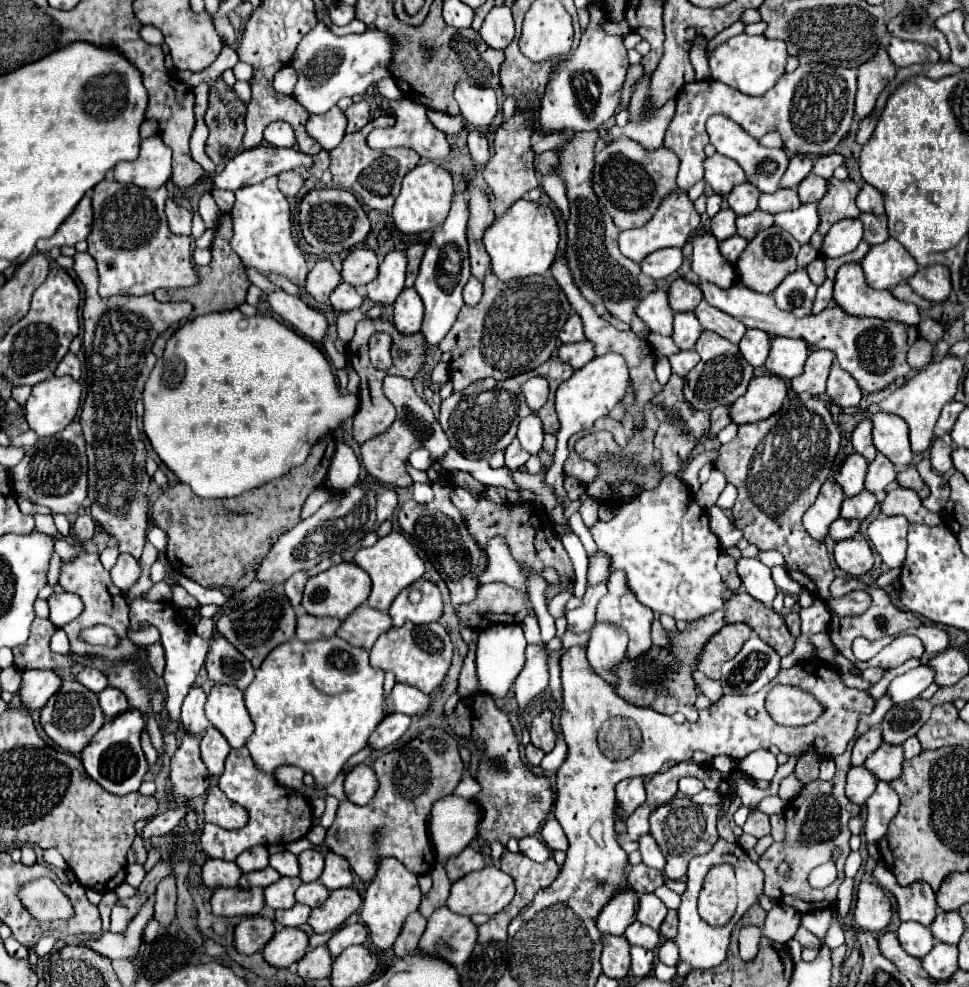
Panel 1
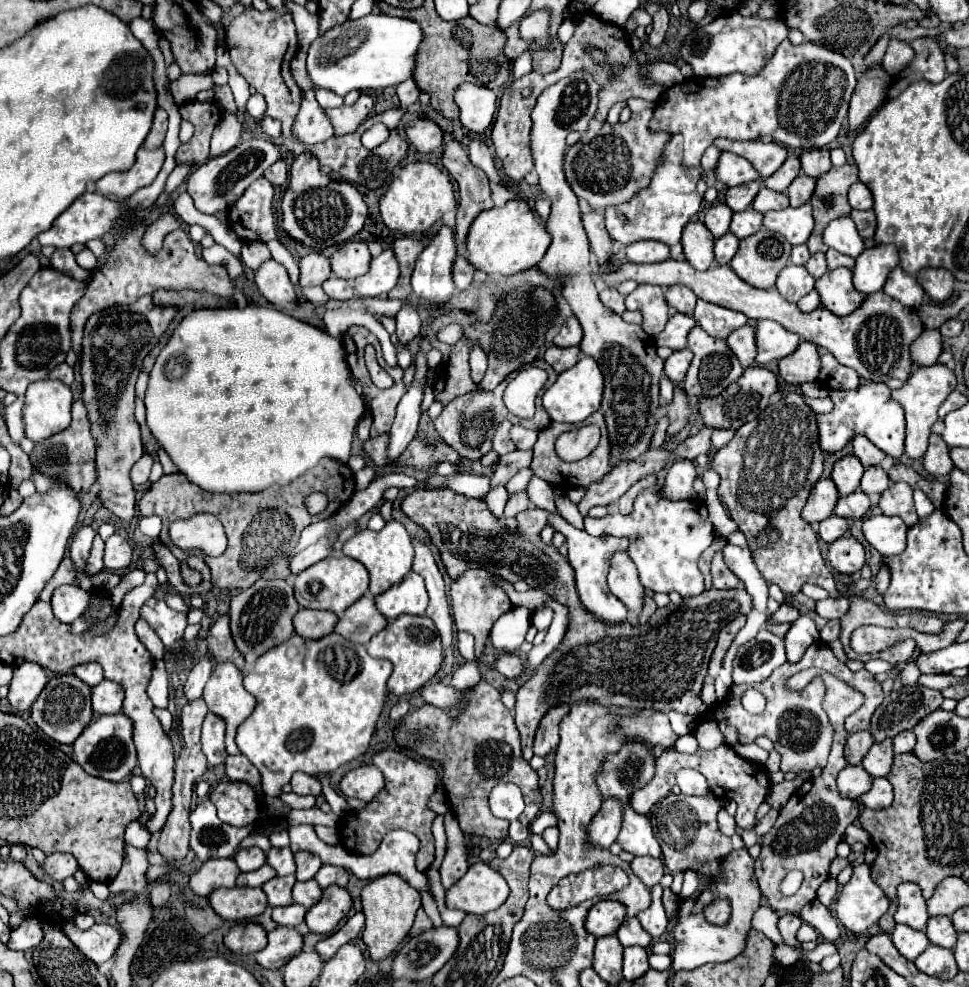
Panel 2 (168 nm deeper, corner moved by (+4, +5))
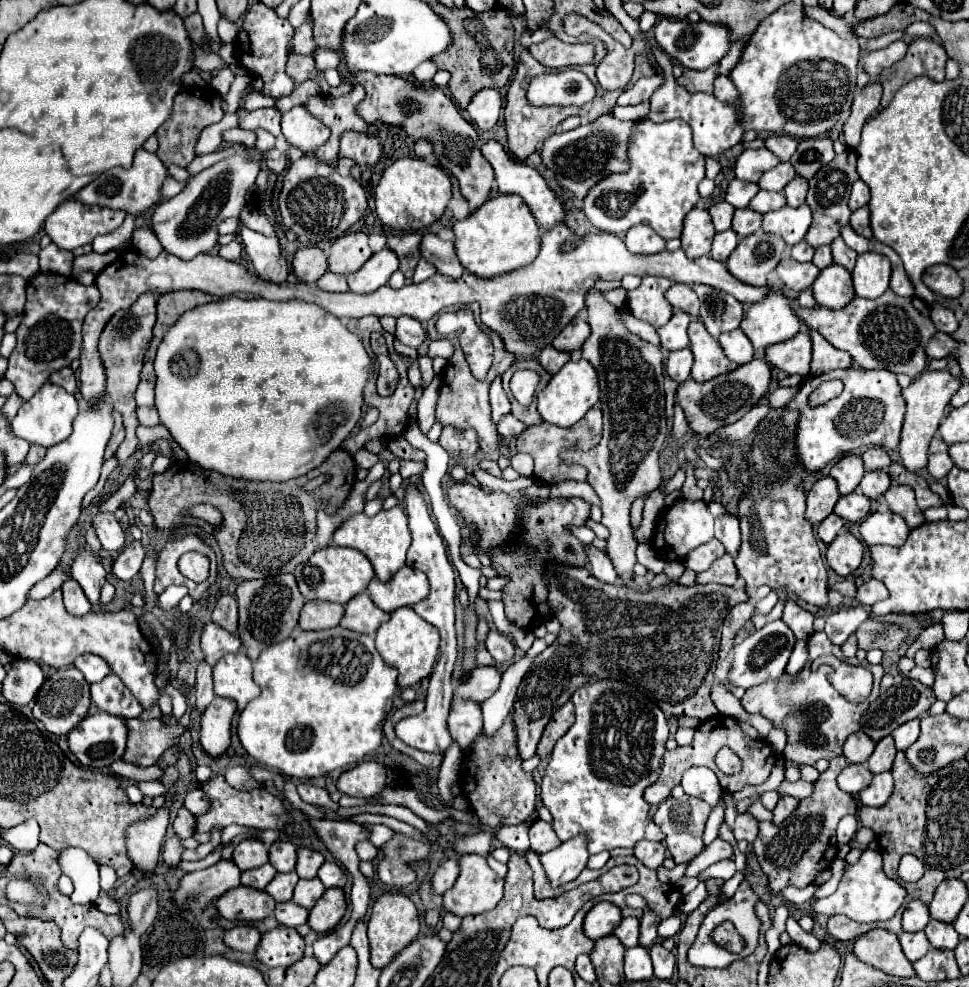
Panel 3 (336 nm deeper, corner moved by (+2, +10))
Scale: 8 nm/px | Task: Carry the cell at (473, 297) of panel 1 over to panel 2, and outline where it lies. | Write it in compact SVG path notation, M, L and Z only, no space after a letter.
M458 255L458 257L456 257L456 263L454 263L454 283L456 283L456 287L458 287L460 291L468 289L468 285L470 285L472 279L474 279L474 273L476 273L474 265L470 265L462 255Z

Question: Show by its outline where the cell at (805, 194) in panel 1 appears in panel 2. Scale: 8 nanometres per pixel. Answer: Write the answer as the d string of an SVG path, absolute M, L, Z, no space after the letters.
M804 173L798 175L792 185L788 187L788 195L790 195L790 205L792 207L798 207L798 205L804 205L810 201L812 193L816 189L816 179L814 177L806 177Z

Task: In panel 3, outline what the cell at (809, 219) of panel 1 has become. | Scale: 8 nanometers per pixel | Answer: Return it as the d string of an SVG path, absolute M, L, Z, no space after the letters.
M802 204L800 208L784 206L780 210L764 214L762 230L768 234L778 234L788 246L794 246L806 236L810 222L812 222L812 212L808 204Z

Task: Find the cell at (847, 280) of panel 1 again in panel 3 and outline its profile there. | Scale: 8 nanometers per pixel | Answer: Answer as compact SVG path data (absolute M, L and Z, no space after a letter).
M830 264L812 284L812 296L818 306L840 310L854 298L852 276L840 264Z

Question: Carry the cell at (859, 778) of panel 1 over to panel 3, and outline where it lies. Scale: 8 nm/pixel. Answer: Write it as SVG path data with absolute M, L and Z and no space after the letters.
M848 764L838 776L838 786L844 792L856 796L862 788L870 784L870 780L872 780L872 772L864 764Z

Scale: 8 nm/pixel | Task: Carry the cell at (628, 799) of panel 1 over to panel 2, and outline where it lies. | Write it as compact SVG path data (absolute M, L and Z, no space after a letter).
M608 797L602 805L602 811L598 813L598 817L594 817L594 821L588 827L590 841L600 845L602 849L608 849L622 829L622 813L624 801L618 801L618 797Z

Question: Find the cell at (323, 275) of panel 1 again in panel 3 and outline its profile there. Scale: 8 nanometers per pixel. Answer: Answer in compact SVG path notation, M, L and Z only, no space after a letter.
M316 246L314 248L302 248L294 254L292 270L302 282L316 282L328 270L326 254Z

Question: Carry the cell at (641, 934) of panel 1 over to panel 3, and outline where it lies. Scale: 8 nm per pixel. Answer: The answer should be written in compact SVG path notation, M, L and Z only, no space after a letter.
M624 918L620 926L614 930L614 936L618 936L626 948L636 946L638 944L638 926L640 926L638 918Z

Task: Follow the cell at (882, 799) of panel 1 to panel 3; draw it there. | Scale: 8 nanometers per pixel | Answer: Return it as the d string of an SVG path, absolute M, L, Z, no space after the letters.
M882 772L882 774L876 774L872 778L872 784L868 788L864 788L858 796L860 796L860 802L864 806L882 806L884 802L888 802L888 796L892 794L892 774L890 772Z

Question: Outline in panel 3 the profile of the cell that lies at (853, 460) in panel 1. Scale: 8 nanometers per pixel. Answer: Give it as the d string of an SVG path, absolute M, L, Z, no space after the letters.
M854 454L842 456L830 470L830 476L838 482L838 490L842 496L854 492L864 474L866 474L866 470L862 466L862 460Z

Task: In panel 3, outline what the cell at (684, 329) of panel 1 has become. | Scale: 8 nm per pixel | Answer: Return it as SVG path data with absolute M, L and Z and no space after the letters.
M674 312L670 322L664 324L660 330L658 330L658 336L660 336L660 346L668 352L672 350L682 350L688 346L688 334L686 334L686 328L688 328L688 322L690 322L690 316L684 314L684 312Z

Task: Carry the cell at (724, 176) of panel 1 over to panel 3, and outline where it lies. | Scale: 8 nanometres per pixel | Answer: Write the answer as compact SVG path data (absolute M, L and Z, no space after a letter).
M758 148L758 150L744 150L734 166L734 172L740 180L746 182L758 182L758 178L764 174L764 170L774 168L780 164L778 156L772 154L768 148Z

